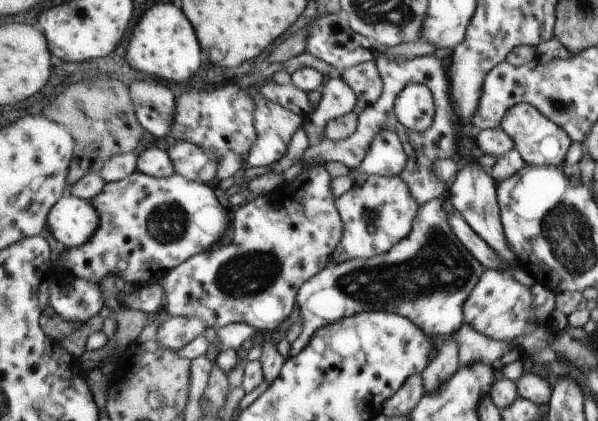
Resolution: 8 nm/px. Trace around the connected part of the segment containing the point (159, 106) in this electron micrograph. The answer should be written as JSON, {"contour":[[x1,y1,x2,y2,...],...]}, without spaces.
{"contour":[[132,80,130,96,142,126,152,135,166,138,176,118,174,94,158,80]]}

